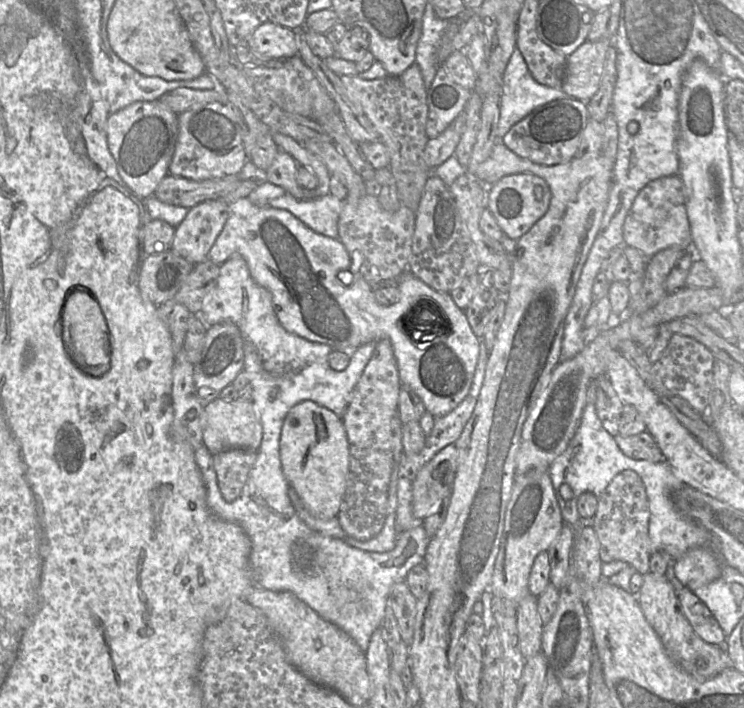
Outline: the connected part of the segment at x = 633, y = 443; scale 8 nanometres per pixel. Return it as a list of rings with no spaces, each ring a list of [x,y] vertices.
[[[647,431],[632,436],[618,434],[615,436],[615,440],[621,451],[630,458],[651,462],[664,461],[659,445]]]

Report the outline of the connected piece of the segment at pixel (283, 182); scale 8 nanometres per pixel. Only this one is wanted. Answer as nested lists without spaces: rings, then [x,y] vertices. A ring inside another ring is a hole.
[[[279,151],[271,166],[264,171],[263,181],[283,188],[287,193],[299,200],[315,199],[306,194],[309,190],[302,188],[296,181],[298,166],[286,152]]]

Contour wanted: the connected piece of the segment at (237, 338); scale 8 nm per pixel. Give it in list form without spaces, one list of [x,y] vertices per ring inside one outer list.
[[[221,322],[209,327],[200,358],[194,365],[195,394],[203,406],[216,400],[220,392],[229,386],[243,371],[243,339],[239,328],[232,322]]]

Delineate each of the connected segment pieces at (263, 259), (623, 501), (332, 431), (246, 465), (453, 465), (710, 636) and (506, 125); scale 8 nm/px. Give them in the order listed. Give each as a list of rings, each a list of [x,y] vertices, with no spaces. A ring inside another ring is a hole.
[[[239,198],[236,201],[230,203],[229,217],[223,227],[223,230],[221,231],[214,245],[209,251],[207,260],[217,265],[220,265],[226,262],[228,259],[232,258],[234,255],[240,255],[241,257],[243,257],[243,259],[246,261],[248,265],[250,274],[254,279],[254,281],[258,285],[266,288],[271,293],[273,307],[277,319],[287,332],[302,337],[314,343],[328,345],[331,348],[333,348],[335,351],[342,351],[342,352],[353,352],[357,348],[368,342],[371,341],[378,342],[379,340],[385,338],[389,339],[392,344],[393,353],[397,362],[399,378],[402,386],[410,387],[424,403],[426,412],[432,414],[435,418],[444,416],[449,412],[451,412],[467,396],[472,385],[475,369],[479,358],[479,352],[480,352],[479,338],[473,333],[464,310],[458,308],[458,306],[455,304],[449,293],[439,292],[430,288],[422,281],[420,281],[418,278],[416,278],[412,273],[409,273],[407,270],[397,280],[396,286],[399,291],[398,301],[389,306],[382,306],[376,302],[375,296],[372,291],[372,286],[369,283],[367,283],[360,275],[353,275],[351,273],[351,275],[353,276],[353,280],[349,285],[345,285],[342,282],[342,280],[338,277],[338,274],[342,271],[350,272],[349,269],[351,266],[351,258],[349,256],[349,253],[347,252],[346,248],[339,240],[332,239],[322,234],[316,233],[315,231],[311,230],[309,227],[307,227],[304,223],[302,223],[299,219],[291,215],[286,210],[276,209],[270,206],[266,206],[266,207],[257,206],[254,203],[252,203],[248,198]],[[431,300],[436,301],[436,304],[438,305],[438,307],[436,308],[439,309],[437,310],[438,314],[440,318],[443,319],[442,325],[440,325],[440,330],[436,331],[434,329],[428,332],[427,334],[423,333],[425,337],[429,337],[432,334],[431,339],[426,339],[425,337],[423,337],[423,335],[417,335],[413,337],[412,332],[415,333],[416,330],[413,329],[414,322],[411,319],[411,308],[413,308],[414,305],[417,305],[418,309],[421,309],[420,307],[423,305],[429,304],[430,306],[430,303],[428,301]]]
[[[633,470],[620,472],[598,497],[597,510],[593,516],[593,528],[599,542],[602,563],[623,561],[634,567],[637,572],[648,574],[652,555],[649,520],[649,502],[642,479]]]
[[[311,400],[296,404],[284,419],[279,451],[283,474],[308,510],[319,518],[337,516],[349,470],[349,442],[341,418]]]
[[[235,448],[213,455],[213,466],[223,498],[229,502],[239,496],[257,458],[253,450]]]
[[[455,444],[441,449],[417,473],[412,489],[412,512],[416,519],[423,520],[436,512],[443,500],[451,494],[457,469],[458,451]]]
[[[679,581],[677,597],[685,617],[702,640],[714,645],[723,645],[726,642],[727,637],[706,604]]]
[[[518,48],[514,49],[503,74],[498,137],[532,110],[550,101],[570,97],[561,88],[551,88],[538,83],[532,76]]]

